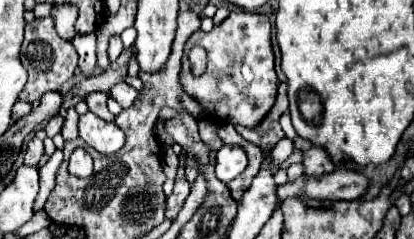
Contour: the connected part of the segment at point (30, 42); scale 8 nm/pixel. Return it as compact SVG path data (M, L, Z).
M39 18L31 24L25 26L25 40L21 46L21 62L29 72L29 80L23 88L23 92L19 94L19 100L33 104L35 100L39 100L45 92L51 90L59 90L75 72L77 68L77 50L73 48L73 44L69 40L63 40L53 26L53 18Z

